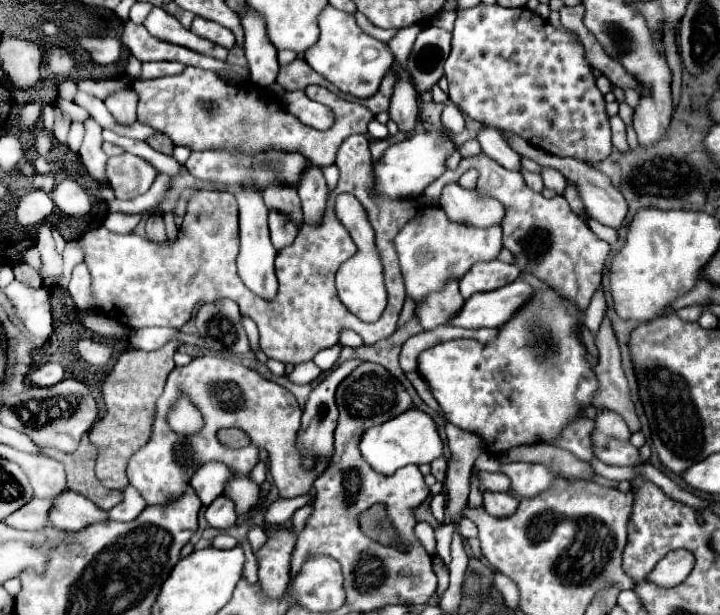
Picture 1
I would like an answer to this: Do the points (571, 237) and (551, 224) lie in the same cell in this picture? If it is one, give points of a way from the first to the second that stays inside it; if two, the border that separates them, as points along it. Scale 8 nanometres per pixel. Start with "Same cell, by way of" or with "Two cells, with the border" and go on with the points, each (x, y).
Same cell, by way of (565, 224)

